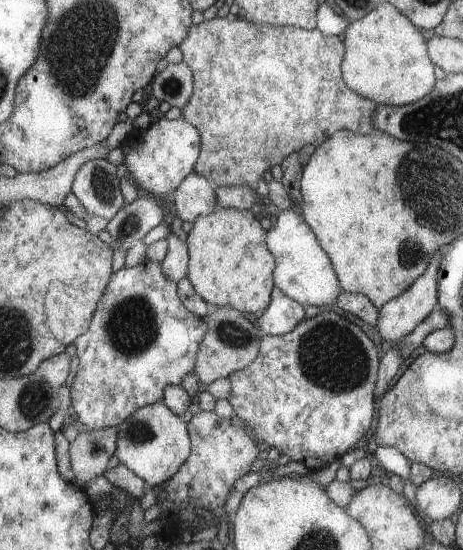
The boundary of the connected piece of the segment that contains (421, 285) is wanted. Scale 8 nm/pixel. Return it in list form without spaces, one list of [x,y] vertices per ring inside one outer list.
[[[444,249],[434,251],[434,257],[430,259],[427,270],[417,281],[406,290],[404,294],[398,295],[396,299],[389,299],[384,306],[377,310],[376,327],[381,339],[386,342],[398,342],[404,335],[408,335],[420,322],[424,322],[437,305],[437,279],[440,277],[438,268]]]

